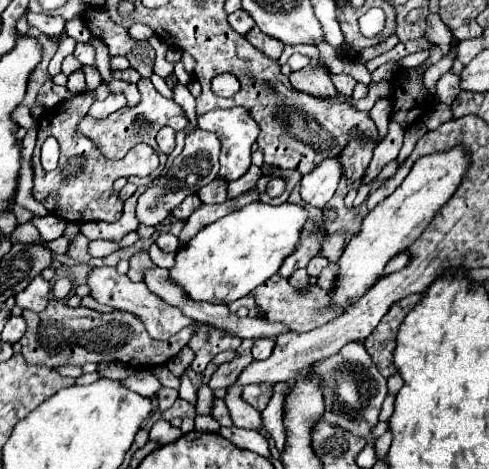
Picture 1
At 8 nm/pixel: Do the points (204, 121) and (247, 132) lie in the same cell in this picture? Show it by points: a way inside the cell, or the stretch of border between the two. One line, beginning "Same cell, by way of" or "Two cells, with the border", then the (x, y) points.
Same cell, by way of (226, 124)

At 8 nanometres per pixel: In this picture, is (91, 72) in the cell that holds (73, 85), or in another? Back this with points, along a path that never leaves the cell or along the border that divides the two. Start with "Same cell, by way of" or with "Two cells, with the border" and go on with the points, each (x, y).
Two cells, with the border (82, 69), (85, 74), (86, 92)

